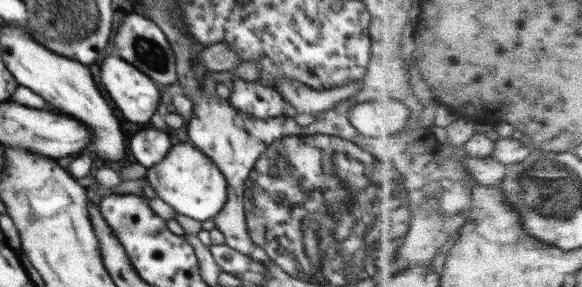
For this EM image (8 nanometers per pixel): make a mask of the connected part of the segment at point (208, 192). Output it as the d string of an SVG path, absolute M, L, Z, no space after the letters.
M177 143L160 163L148 167L146 181L151 183L156 195L175 212L196 221L214 219L227 202L227 181L224 174L203 151L189 143Z

